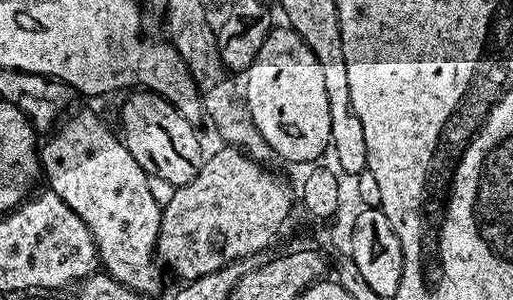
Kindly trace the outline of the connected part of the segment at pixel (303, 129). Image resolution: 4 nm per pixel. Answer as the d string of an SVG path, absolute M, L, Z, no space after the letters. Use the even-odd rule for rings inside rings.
M288 26L274 27L268 38L259 46L259 54L255 54L255 62L251 62L248 72L243 76L245 101L251 110L251 118L255 126L259 126L259 134L267 142L270 153L274 157L282 156L293 164L317 162L321 155L326 155L331 138L331 110L327 106L327 89L323 83L323 74L315 54L299 38L299 34Z

